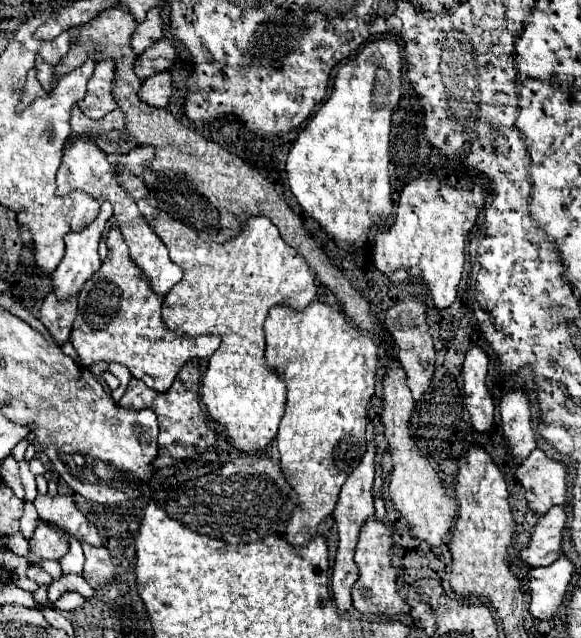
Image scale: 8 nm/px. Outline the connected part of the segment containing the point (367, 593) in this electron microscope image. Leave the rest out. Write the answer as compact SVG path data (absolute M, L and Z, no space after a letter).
M369 516L361 528L359 542L355 548L355 564L359 568L359 580L353 586L353 608L365 616L383 616L389 620L409 616L411 606L399 596L397 590L397 578L403 576L403 568L393 566L393 548L395 540L393 534L395 530L387 528L383 530L385 524L377 520L377 516Z

